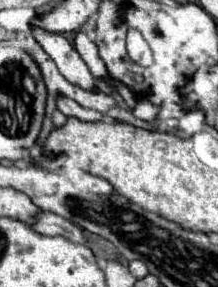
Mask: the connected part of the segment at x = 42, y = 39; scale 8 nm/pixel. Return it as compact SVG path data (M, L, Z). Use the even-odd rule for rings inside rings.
M32 26L32 34L34 34L36 42L44 48L44 52L56 62L60 74L68 82L78 84L80 88L96 88L88 66L84 64L84 60L76 52L76 48L62 34L52 34L38 26Z

